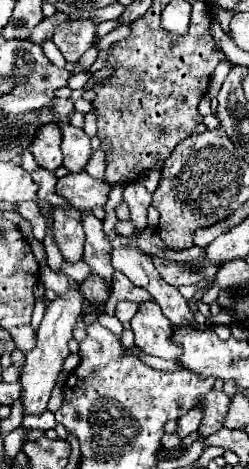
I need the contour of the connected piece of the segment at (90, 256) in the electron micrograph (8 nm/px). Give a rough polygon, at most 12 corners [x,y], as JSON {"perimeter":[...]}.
{"perimeter":[[82,215],[84,261],[92,273],[112,281],[110,251],[102,221]]}

